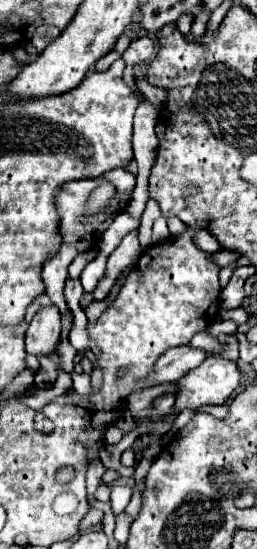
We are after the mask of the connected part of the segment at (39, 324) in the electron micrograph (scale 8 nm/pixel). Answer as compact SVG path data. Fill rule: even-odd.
M57 307L41 309L29 323L25 335L25 351L29 355L51 355L59 343L61 319Z

